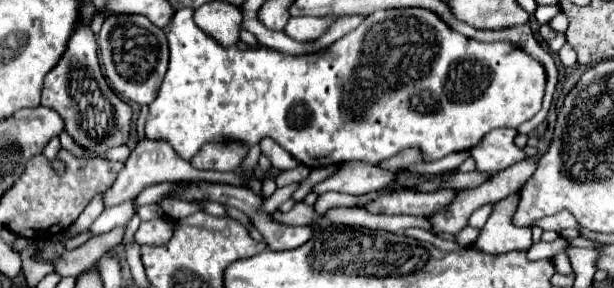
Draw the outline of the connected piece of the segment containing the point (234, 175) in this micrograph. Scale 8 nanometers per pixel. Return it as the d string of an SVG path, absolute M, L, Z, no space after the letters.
M143 138L131 150L131 156L127 158L125 168L121 170L121 174L117 176L113 186L107 190L105 204L113 206L113 204L119 204L119 202L125 202L125 200L133 198L133 196L137 196L143 188L147 188L151 184L165 182L165 180L207 180L207 182L227 182L227 184L235 184L235 186L243 186L243 182L245 182L245 178L239 172L229 172L229 174L223 174L223 172L199 172L187 160L183 160L173 148L169 148L169 142Z

